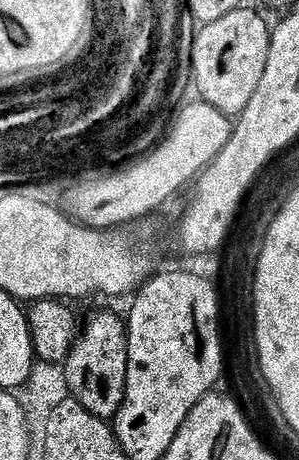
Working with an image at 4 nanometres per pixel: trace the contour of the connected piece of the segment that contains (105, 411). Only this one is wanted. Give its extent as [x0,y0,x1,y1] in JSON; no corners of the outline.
[64,312,127,419]

